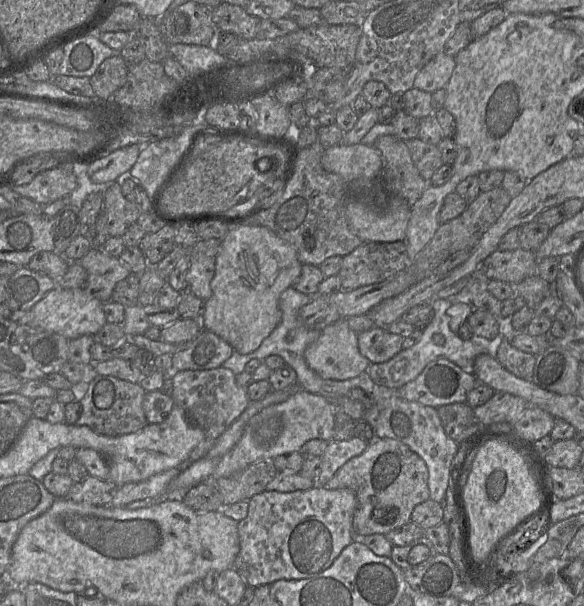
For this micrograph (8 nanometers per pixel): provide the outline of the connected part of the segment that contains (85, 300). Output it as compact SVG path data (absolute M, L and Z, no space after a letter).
M57 286L32 307L31 324L46 331L59 333L69 340L82 335L95 335L106 323L103 303L83 288Z

